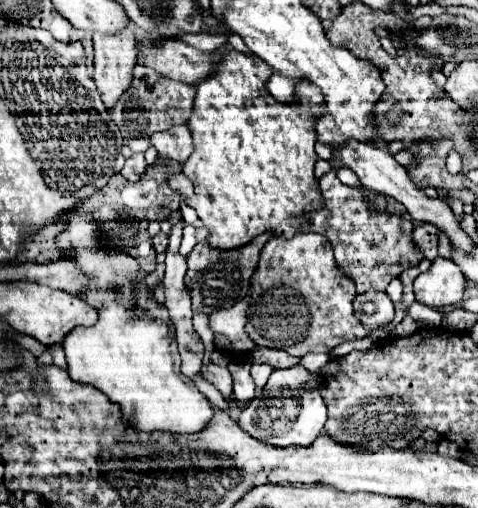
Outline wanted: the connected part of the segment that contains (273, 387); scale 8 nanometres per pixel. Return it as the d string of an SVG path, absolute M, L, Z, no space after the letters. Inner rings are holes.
M299 365L273 371L267 385L259 391L257 399L253 399L241 411L237 419L239 427L269 447L309 447L323 431L323 425L327 421L327 407L317 389L301 389L307 381L311 381L311 373Z

